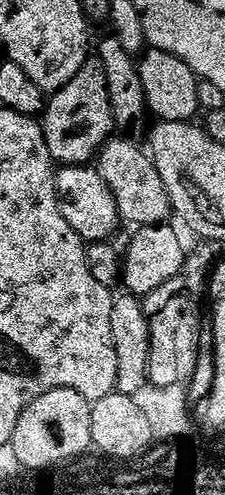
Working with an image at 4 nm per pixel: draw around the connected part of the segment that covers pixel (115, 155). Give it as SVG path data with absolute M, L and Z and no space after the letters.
M112 137L99 149L97 170L109 185L109 193L113 193L113 201L119 210L119 218L124 224L159 225L166 215L172 214L171 201L163 184L161 173L157 173L155 160L146 150L143 151L131 137Z

